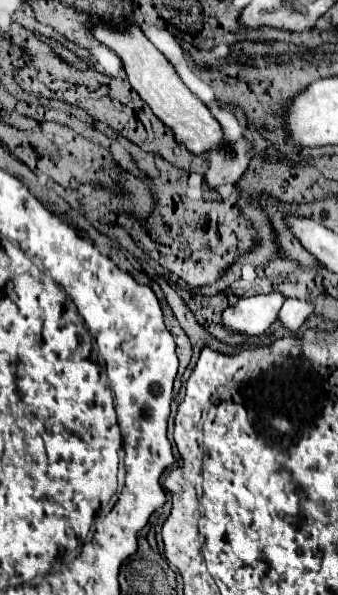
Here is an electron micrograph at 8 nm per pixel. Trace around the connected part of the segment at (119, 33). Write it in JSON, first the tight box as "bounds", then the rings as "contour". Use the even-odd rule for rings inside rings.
{"bounds":[91,23,225,155],"contour":[[[129,23],[125,29],[113,29],[109,25],[107,27],[105,25],[97,25],[97,27],[91,27],[91,33],[93,33],[93,37],[97,41],[105,43],[107,47],[111,47],[119,55],[119,59],[123,61],[123,69],[127,73],[127,79],[129,79],[131,87],[141,95],[141,99],[145,99],[145,103],[149,103],[149,107],[153,109],[153,113],[167,127],[173,129],[173,133],[177,135],[177,141],[185,143],[185,147],[189,147],[189,151],[193,155],[217,149],[217,147],[221,147],[221,143],[225,143],[225,135],[223,135],[223,129],[217,123],[217,119],[189,91],[189,87],[175,73],[173,65],[143,35],[143,31],[137,25]]]}

